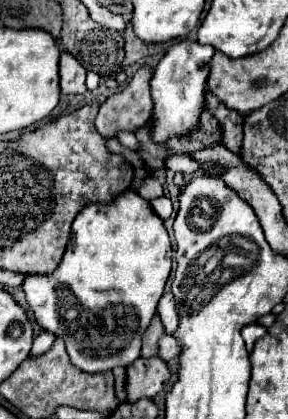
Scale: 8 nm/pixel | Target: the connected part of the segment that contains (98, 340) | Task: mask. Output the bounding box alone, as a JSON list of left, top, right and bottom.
[23,190,171,374]

